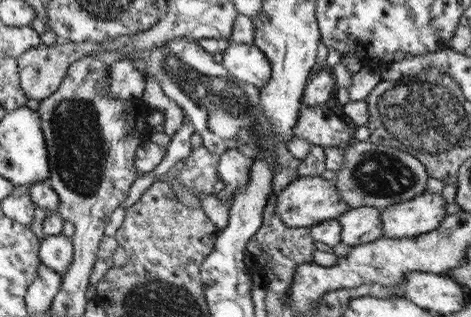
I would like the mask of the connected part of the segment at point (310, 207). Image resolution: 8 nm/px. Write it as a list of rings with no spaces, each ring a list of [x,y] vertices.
[[[297,176],[275,194],[275,198],[276,212],[280,220],[284,225],[293,228],[310,228],[323,220],[336,219],[348,209],[348,206],[340,201],[341,197],[335,185],[319,176]]]

